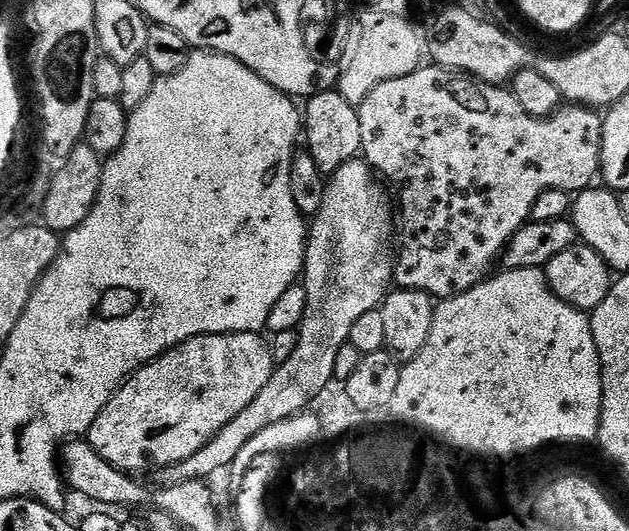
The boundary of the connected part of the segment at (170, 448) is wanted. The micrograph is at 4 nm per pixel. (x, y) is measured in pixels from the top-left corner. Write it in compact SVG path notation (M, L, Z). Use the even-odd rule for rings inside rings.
M222 332L221 334L213 334L212 336L195 336L191 340L186 340L183 344L170 348L163 356L158 356L156 360L151 360L143 368L138 368L132 376L124 380L123 385L113 394L106 406L101 410L101 414L97 414L97 418L93 422L89 433L89 439L92 446L97 450L97 454L101 454L101 458L108 460L114 468L121 468L128 474L141 474L145 468L150 470L158 470L168 467L170 464L183 462L183 460L193 456L197 451L201 450L210 440L221 431L223 426L232 422L241 410L245 410L250 403L254 402L257 394L260 394L268 382L270 376L274 374L277 367L274 358L271 356L270 343L258 332Z

